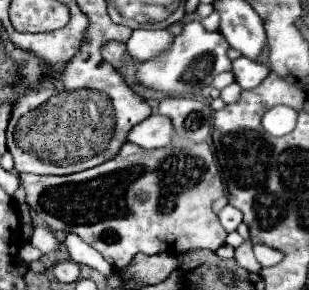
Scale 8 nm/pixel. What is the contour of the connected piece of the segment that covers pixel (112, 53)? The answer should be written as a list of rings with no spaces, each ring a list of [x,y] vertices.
[[[109,41],[107,45],[101,47],[101,53],[105,57],[105,61],[109,61],[115,69],[123,63],[123,57],[125,57],[125,43],[119,43],[119,41]]]

